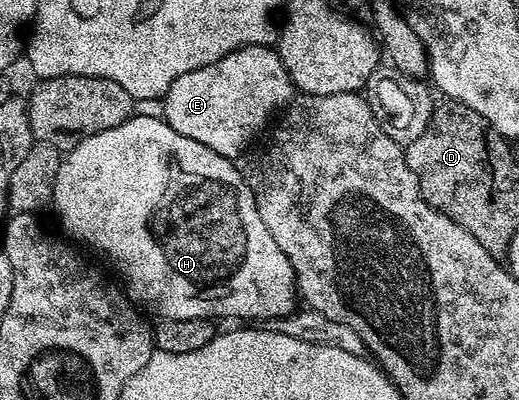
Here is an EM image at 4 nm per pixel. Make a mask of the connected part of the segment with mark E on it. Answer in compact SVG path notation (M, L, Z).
M248 44L219 57L211 66L175 78L163 97L163 118L183 138L195 138L215 154L237 158L269 115L280 113L294 95L293 83L277 51L263 44Z

